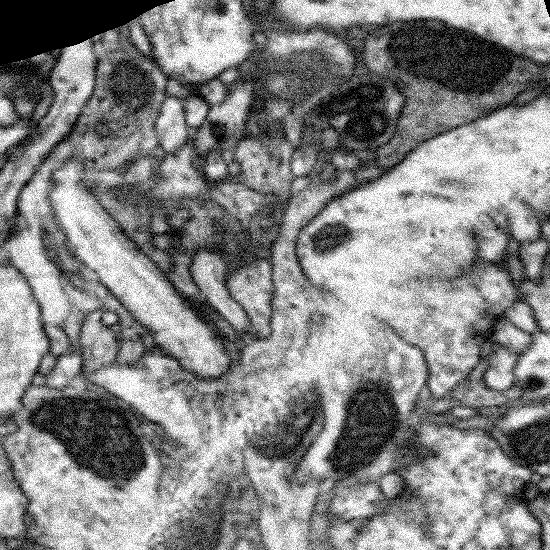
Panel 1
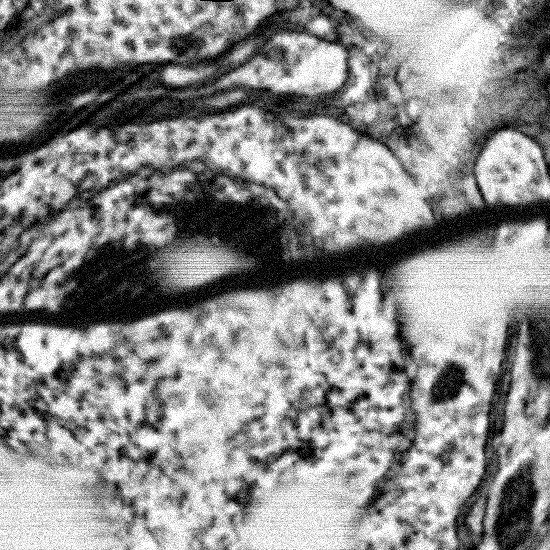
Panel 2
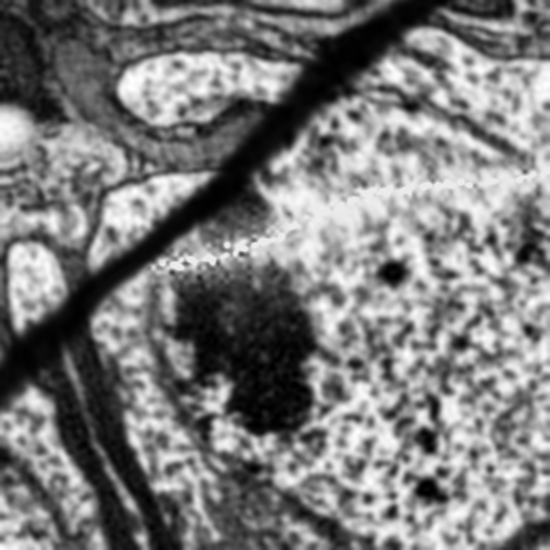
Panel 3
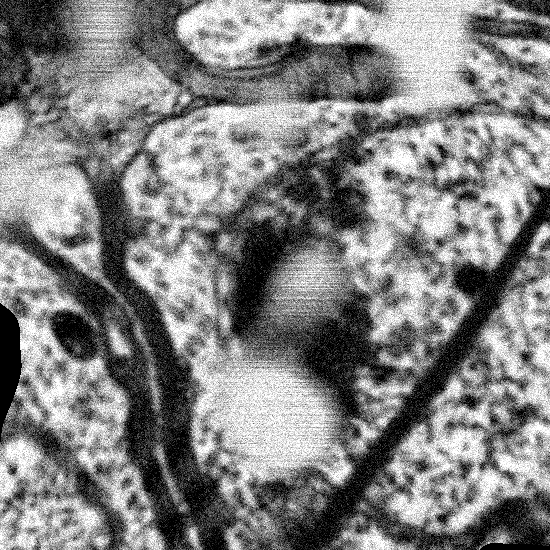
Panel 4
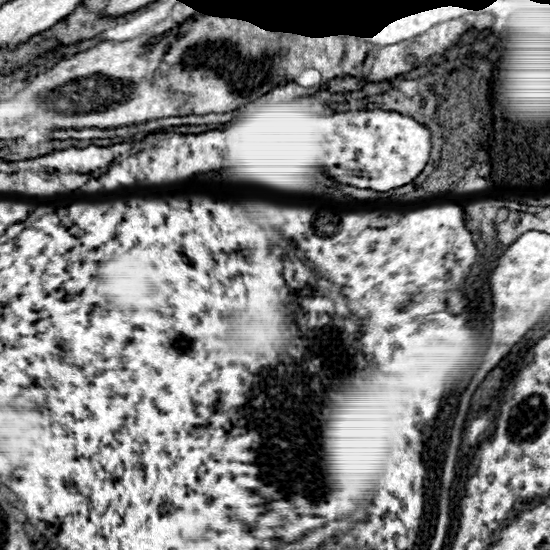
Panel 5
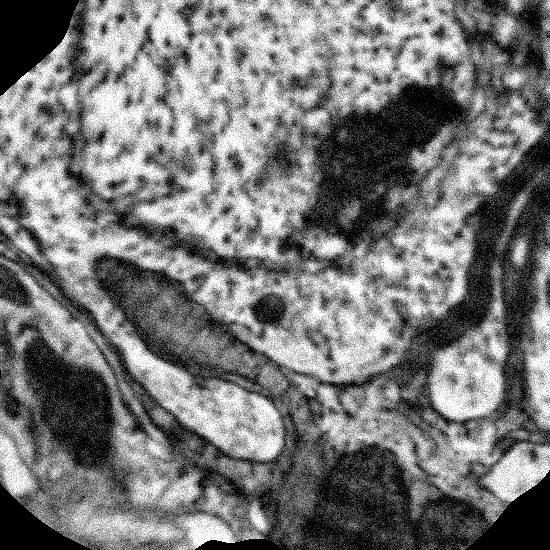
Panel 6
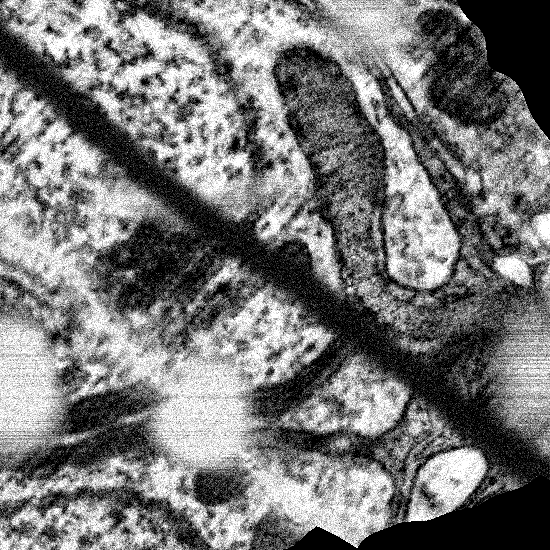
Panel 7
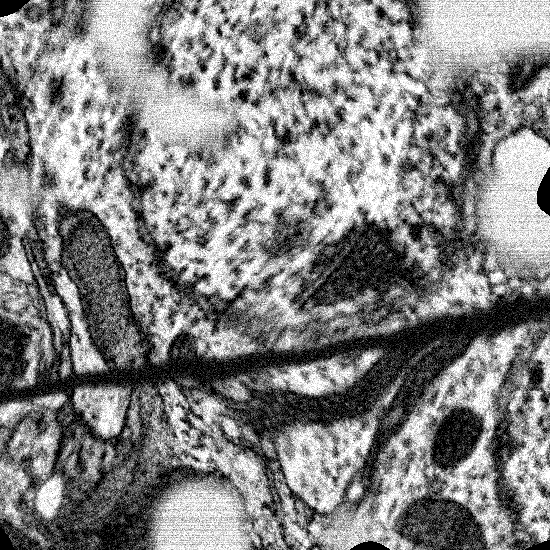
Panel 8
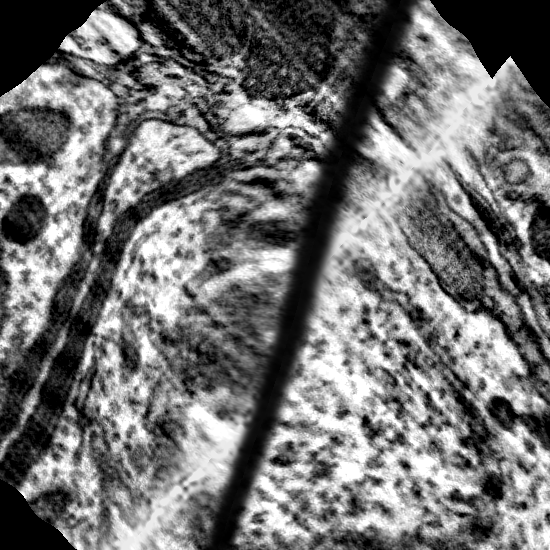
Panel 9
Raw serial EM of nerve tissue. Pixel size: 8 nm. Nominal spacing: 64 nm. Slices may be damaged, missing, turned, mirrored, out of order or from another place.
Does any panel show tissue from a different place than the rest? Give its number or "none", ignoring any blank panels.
1

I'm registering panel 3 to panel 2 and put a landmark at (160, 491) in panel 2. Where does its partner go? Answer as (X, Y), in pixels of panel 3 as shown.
(490, 331)

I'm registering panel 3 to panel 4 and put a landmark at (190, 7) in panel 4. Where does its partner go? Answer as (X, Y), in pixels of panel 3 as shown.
(133, 66)

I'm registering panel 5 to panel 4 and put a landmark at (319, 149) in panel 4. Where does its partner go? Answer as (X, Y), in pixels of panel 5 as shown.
(302, 236)

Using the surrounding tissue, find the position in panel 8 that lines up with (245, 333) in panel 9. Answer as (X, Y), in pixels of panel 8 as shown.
(308, 289)

